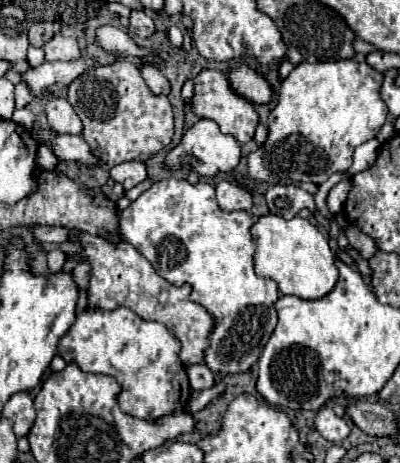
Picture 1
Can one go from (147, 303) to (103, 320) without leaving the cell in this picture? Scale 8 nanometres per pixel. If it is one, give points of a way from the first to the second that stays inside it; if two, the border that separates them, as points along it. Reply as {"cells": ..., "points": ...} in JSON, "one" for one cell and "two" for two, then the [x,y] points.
{"cells":"two","points":[[88,308],[91,308],[93,311],[95,309],[110,311],[115,310],[119,307],[129,308],[144,320],[161,322],[180,341],[181,347]]}

